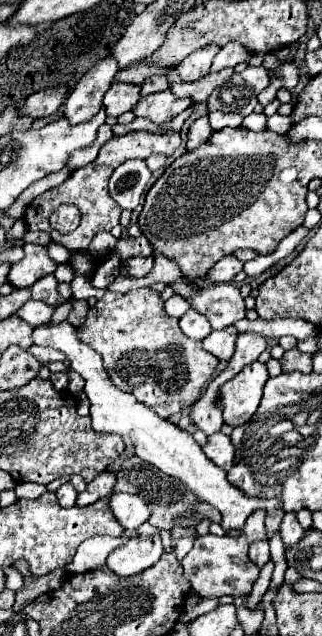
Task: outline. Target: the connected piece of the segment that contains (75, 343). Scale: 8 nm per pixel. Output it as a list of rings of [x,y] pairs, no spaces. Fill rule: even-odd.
[[[61,321],[61,323],[57,323],[57,325],[55,325],[55,323],[43,323],[43,325],[39,325],[39,327],[33,329],[33,335],[31,335],[31,337],[33,337],[33,343],[35,343],[35,345],[47,345],[47,347],[53,347],[53,349],[63,351],[65,357],[67,357],[67,361],[69,361],[69,367],[71,367],[73,371],[77,371],[77,373],[85,379],[85,389],[83,389],[83,391],[85,391],[85,395],[87,395],[89,401],[91,401],[91,411],[89,411],[89,415],[91,415],[91,421],[93,421],[93,429],[95,429],[97,433],[115,433],[115,435],[119,435],[119,437],[123,437],[123,439],[131,439],[133,451],[135,451],[135,455],[137,455],[139,459],[155,465],[157,469],[161,469],[163,473],[167,473],[167,475],[171,475],[171,477],[181,479],[181,481],[195,493],[195,497],[199,497],[199,499],[211,503],[215,509],[219,509],[221,515],[223,515],[221,527],[223,527],[225,531],[229,531],[229,529],[243,529],[245,519],[247,519],[249,513],[253,513],[255,509],[265,509],[265,511],[267,511],[267,533],[269,533],[269,537],[271,537],[275,531],[279,531],[281,519],[283,519],[283,515],[285,515],[285,511],[281,509],[279,501],[275,501],[275,499],[245,497],[239,489],[235,489],[235,487],[227,481],[227,473],[225,473],[223,469],[219,469],[213,461],[209,461],[209,459],[205,457],[201,445],[193,439],[193,435],[191,435],[187,429],[181,429],[179,425],[175,425],[175,423],[171,423],[171,421],[167,421],[167,419],[161,419],[153,409],[149,409],[149,407],[141,405],[139,401],[135,401],[135,397],[133,397],[131,393],[119,391],[119,389],[111,383],[111,379],[109,379],[109,375],[107,375],[107,371],[105,371],[105,367],[103,367],[103,363],[101,363],[99,353],[95,353],[89,345],[85,345],[85,343],[77,337],[77,329],[75,329],[69,321]]]

